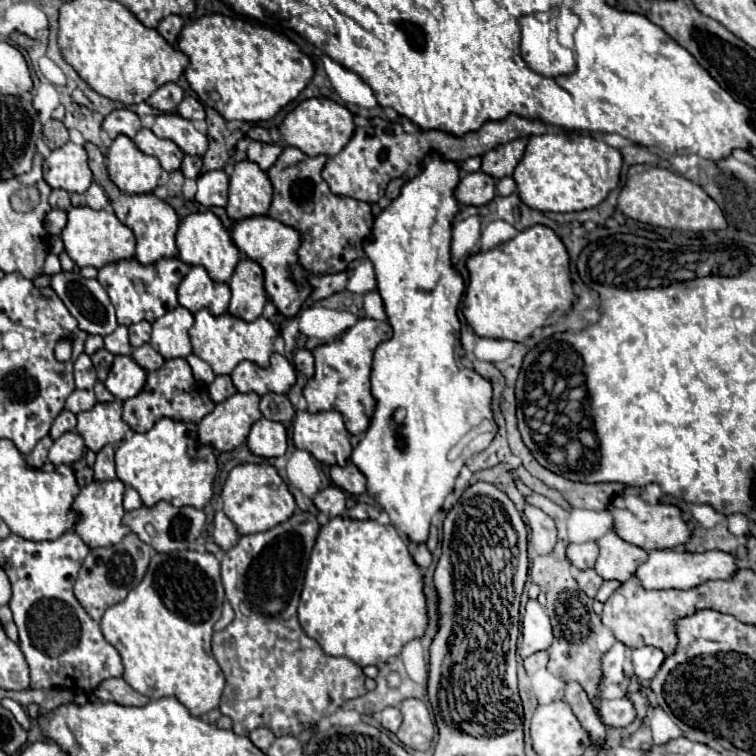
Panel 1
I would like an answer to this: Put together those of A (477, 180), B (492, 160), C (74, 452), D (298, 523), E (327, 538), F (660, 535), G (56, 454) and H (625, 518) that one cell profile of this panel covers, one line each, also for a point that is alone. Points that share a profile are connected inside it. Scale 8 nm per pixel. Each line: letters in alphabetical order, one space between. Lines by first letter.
A
B
C G
D
E
F H

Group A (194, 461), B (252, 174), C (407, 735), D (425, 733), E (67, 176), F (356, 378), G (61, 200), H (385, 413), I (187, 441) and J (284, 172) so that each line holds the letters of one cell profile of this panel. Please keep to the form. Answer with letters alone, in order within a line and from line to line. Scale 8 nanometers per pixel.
A I
B
C D
E
F
G
H
J

